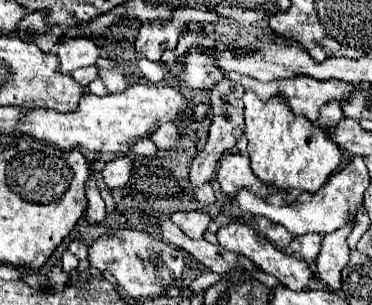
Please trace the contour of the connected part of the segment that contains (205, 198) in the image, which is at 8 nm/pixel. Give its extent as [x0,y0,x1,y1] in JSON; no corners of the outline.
[195,184,217,206]

